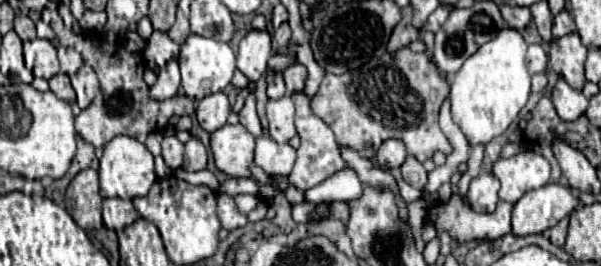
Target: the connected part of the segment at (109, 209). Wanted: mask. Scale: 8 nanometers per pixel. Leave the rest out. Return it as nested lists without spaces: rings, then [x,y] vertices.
[[[106,198],[102,204],[102,218],[106,228],[110,230],[124,230],[124,226],[130,226],[134,220],[140,218],[134,204],[130,200],[122,198]]]

